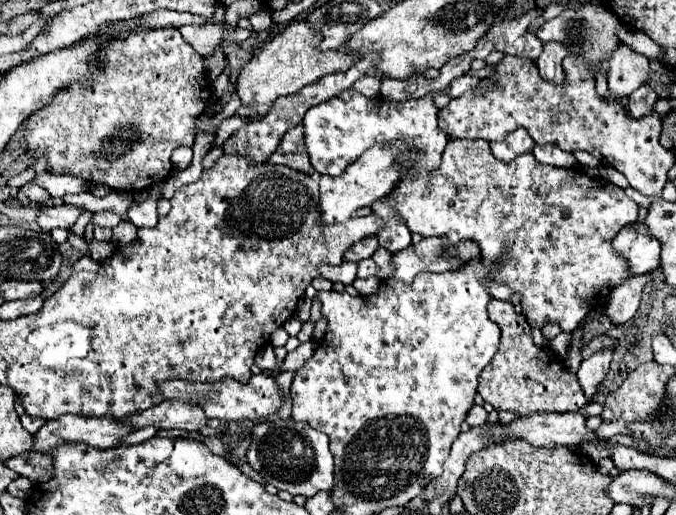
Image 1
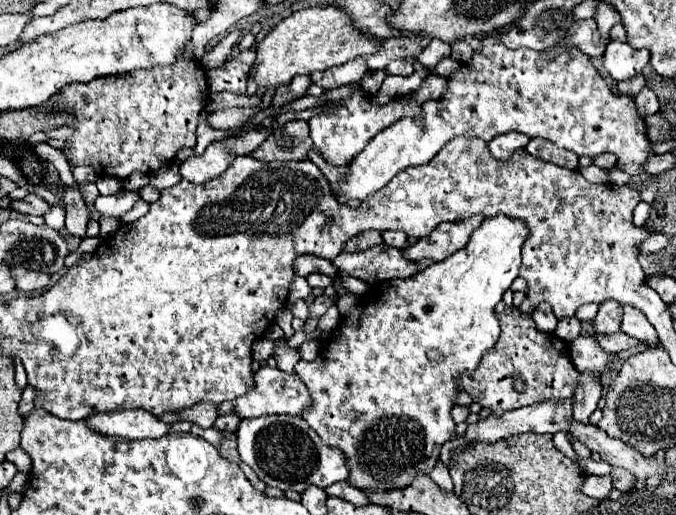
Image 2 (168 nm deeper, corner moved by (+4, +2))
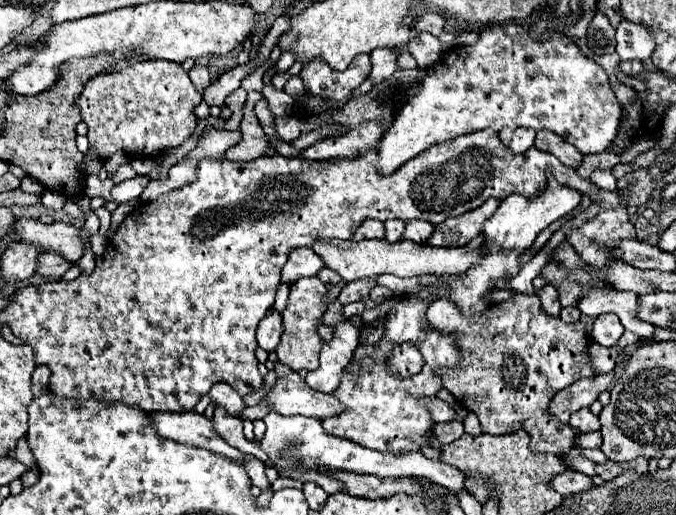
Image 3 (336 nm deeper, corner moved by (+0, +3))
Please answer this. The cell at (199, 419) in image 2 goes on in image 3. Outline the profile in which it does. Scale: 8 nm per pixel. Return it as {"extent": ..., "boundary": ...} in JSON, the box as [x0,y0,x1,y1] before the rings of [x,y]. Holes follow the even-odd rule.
{"extent":[209,384,245,416],"boundary":[[[225,384],[213,386],[209,392],[209,398],[217,408],[225,408],[231,416],[239,416],[241,410],[245,408],[243,398],[231,386],[225,386]]]}

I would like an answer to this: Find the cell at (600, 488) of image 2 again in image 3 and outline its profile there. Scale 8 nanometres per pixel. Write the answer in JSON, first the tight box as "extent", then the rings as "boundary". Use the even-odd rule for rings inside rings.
{"extent":[553,468,593,494],"boundary":[[[567,468],[565,474],[553,478],[553,488],[559,494],[577,494],[577,492],[587,492],[589,486],[593,486],[593,480],[577,470]]]}

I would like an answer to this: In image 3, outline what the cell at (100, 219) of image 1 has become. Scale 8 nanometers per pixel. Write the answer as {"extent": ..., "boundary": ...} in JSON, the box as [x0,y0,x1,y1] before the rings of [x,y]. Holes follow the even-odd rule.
{"extent":[111,176,149,204],"boundary":[[[135,176],[133,180],[125,180],[121,184],[117,184],[113,190],[111,190],[111,196],[113,196],[113,202],[117,204],[125,204],[125,202],[131,202],[131,200],[137,200],[143,192],[143,188],[147,186],[149,178],[147,176]]]}

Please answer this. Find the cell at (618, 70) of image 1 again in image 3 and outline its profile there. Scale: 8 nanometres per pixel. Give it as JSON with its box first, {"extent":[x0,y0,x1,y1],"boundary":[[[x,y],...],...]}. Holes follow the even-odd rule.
{"extent":[615,20,655,62],"boundary":[[[623,20],[619,24],[615,52],[619,54],[621,62],[627,62],[627,60],[643,62],[643,60],[651,58],[653,48],[655,48],[655,42],[641,24],[633,24],[627,20]]]}

